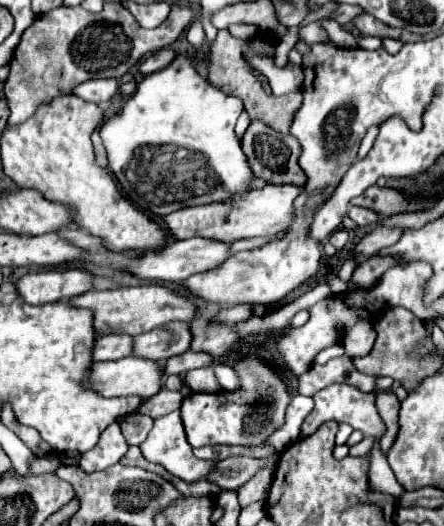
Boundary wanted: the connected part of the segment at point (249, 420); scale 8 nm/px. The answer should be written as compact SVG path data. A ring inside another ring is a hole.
M244 357L242 361L236 361L234 369L242 381L238 391L224 391L222 395L190 393L184 399L180 413L190 445L262 445L264 439L280 427L286 405L290 403L290 395L280 377L258 357Z

